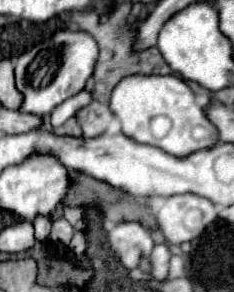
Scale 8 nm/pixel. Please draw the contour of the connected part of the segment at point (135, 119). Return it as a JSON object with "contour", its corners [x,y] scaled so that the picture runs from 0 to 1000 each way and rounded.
{"contour":[[[607,253],[538,260],[479,308],[470,377],[513,411],[530,466],[547,466],[547,473],[564,473],[573,486],[598,486],[598,493],[675,500],[701,521],[744,527],[744,534],[803,534],[829,514],[915,500],[923,479],[932,479],[932,452],[897,425],[897,411],[872,397],[863,363],[838,349],[838,329],[829,329],[821,301],[761,260],[658,260],[658,253],[650,260],[607,260]]]}

